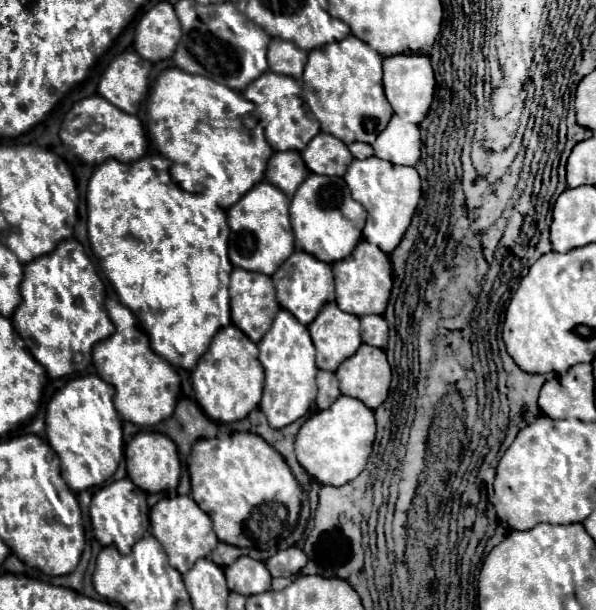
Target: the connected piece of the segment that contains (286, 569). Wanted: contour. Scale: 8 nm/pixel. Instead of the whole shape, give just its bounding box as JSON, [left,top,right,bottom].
[267,547,307,577]

